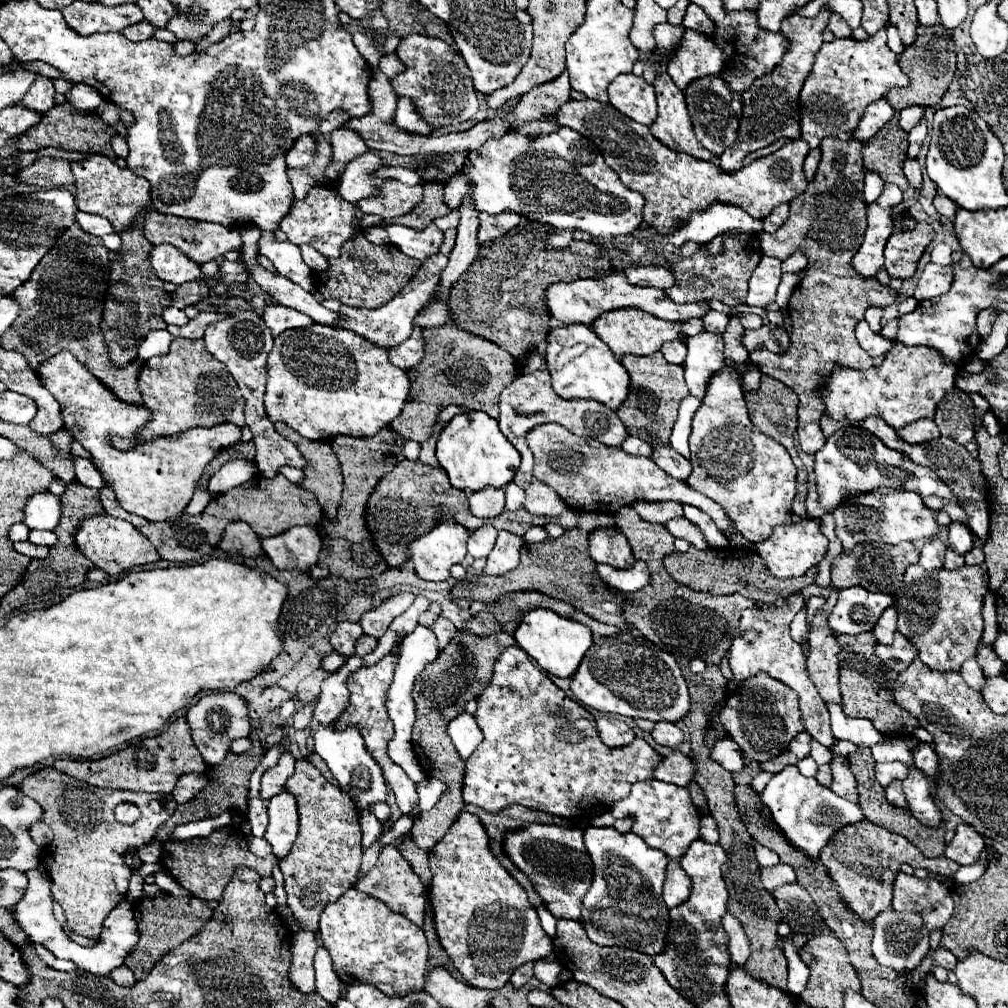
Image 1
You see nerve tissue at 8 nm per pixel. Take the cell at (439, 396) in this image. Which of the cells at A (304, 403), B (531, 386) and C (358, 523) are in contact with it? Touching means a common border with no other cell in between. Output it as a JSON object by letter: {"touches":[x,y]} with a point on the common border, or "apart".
{"A":{"touches":[406,399]},"B":{"touches":[500,395]},"C":{"touches":[398,433]}}

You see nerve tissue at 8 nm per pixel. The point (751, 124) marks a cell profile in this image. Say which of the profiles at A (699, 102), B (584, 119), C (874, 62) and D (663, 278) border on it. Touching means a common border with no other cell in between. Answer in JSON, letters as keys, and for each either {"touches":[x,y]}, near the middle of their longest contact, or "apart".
{"A":{"touches":[738,125]},"B":{"touches":[729,170]},"C":{"touches":[802,87]},"D":"apart"}

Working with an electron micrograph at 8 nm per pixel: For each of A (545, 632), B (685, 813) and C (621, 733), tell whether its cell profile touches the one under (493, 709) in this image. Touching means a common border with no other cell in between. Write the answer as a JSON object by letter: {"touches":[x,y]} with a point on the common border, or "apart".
{"A":{"touches":[523,650]},"B":{"touches":[630,791]},"C":{"touches":[604,742]}}

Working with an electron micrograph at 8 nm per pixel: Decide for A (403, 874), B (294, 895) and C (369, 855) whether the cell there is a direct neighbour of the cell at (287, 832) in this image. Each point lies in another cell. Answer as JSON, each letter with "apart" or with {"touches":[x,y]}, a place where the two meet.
{"A":"apart","B":{"touches":[298,819]},"C":"apart"}

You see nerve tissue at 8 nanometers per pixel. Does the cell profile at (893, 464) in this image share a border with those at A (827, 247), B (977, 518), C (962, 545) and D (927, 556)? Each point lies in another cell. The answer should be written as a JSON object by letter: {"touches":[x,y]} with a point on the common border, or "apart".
{"A":{"touches":[821,448]},"B":{"touches":[918,464]},"C":{"touches":[961,521]},"D":"apart"}

